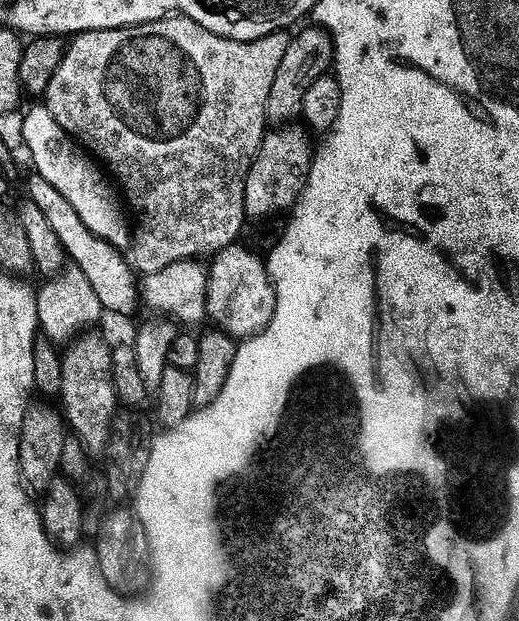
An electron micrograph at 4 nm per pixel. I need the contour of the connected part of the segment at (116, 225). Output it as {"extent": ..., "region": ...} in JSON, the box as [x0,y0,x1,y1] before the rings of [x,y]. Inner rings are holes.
{"extent":[24,107,133,250],"region":[[[46,107],[27,109],[25,114],[24,146],[26,152],[31,152],[31,161],[35,164],[34,172],[43,177],[45,183],[53,183],[53,187],[61,191],[61,195],[69,201],[73,211],[81,217],[81,223],[90,233],[97,235],[102,241],[109,242],[114,249],[126,250],[131,244],[133,229],[117,197],[115,202],[115,197],[111,194],[113,185],[105,176],[104,170],[88,160],[84,150],[71,140],[70,135],[59,126],[57,119],[53,119]]]}

